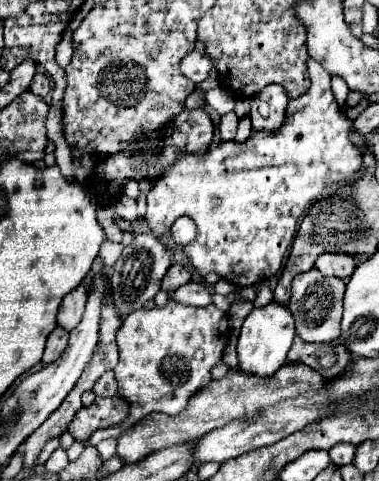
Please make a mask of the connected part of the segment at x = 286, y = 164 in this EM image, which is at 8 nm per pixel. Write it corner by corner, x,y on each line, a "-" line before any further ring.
308,57
307,69
310,89
300,99
292,99
288,103
284,127
280,127
276,135
264,135
258,131
244,143
228,141
204,155
180,155
148,191
146,221
156,237
166,237
178,217
186,215
196,223
196,239
188,243
184,251
202,277
214,271
238,287
248,287
274,277
282,267
288,247
292,245
292,233
296,233
300,217
304,217
308,207
314,203
314,195
340,181
350,181
360,171
362,153
350,141
354,127
330,91
328,71
324,71
324,67
312,57

